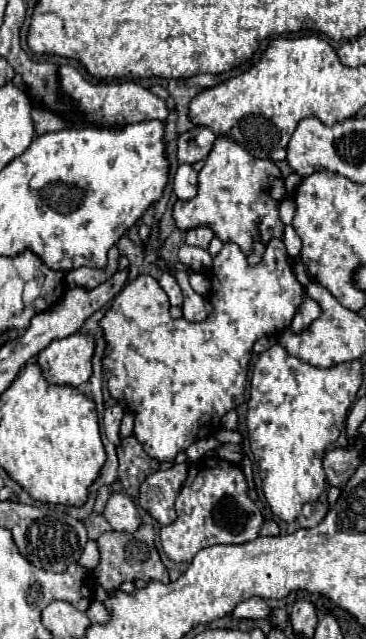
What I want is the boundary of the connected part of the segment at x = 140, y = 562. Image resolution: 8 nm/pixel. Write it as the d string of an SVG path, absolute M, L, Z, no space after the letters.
M140 525L134 533L118 533L118 531L104 533L98 539L98 547L100 547L102 559L100 559L100 565L94 569L94 577L108 593L114 593L122 583L136 581L136 579L170 583L168 569L160 561L160 555L154 547L154 529L152 529L152 525Z

